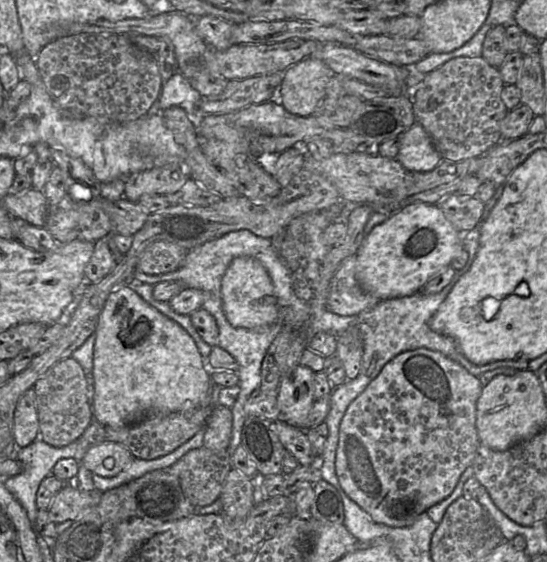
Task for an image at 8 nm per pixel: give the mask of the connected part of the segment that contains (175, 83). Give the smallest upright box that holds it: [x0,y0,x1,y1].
[158,72,202,121]

